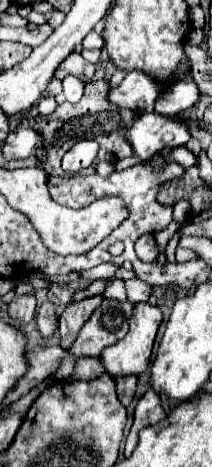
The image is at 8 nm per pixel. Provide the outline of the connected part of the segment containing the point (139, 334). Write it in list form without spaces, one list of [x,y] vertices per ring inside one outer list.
[[[149,303],[135,305],[131,329],[123,341],[101,351],[101,363],[113,377],[139,377],[151,359],[157,329],[161,325],[161,311]]]

